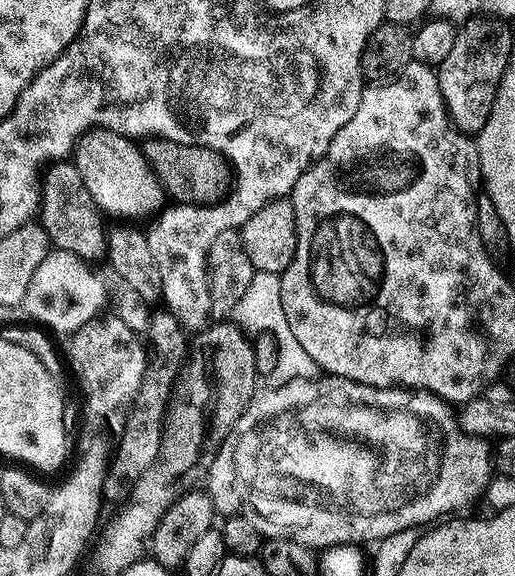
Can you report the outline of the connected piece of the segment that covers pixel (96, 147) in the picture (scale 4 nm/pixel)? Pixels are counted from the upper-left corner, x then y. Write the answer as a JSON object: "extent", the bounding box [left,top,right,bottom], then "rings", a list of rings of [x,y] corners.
{"extent":[72,130,163,221],"rings":[[[88,130],[74,144],[72,162],[88,193],[92,193],[96,205],[107,216],[123,215],[126,218],[123,220],[138,221],[134,219],[141,215],[153,216],[163,210],[162,182],[155,177],[150,162],[142,156],[141,146],[133,138],[117,135],[115,131]]]}

